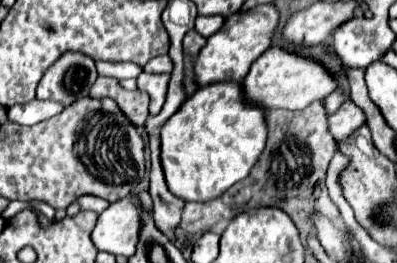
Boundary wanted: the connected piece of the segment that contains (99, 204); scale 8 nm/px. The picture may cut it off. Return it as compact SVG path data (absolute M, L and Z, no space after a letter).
M81 196L81 198L77 198L77 200L67 208L67 216L75 216L75 214L79 214L79 212L83 212L83 210L93 210L93 212L101 214L107 206L109 206L109 202L103 200L103 198L97 198L97 196Z

